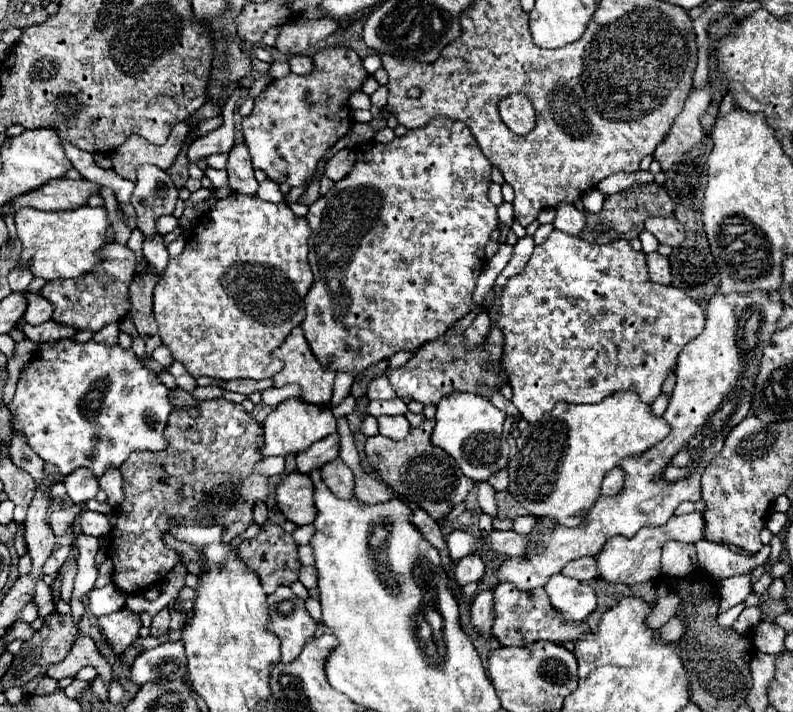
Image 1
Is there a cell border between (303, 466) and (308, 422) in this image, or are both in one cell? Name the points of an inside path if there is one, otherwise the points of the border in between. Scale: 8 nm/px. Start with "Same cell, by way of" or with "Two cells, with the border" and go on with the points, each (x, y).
Two cells, with the border (295, 457), (305, 452), (318, 440), (337, 433)

